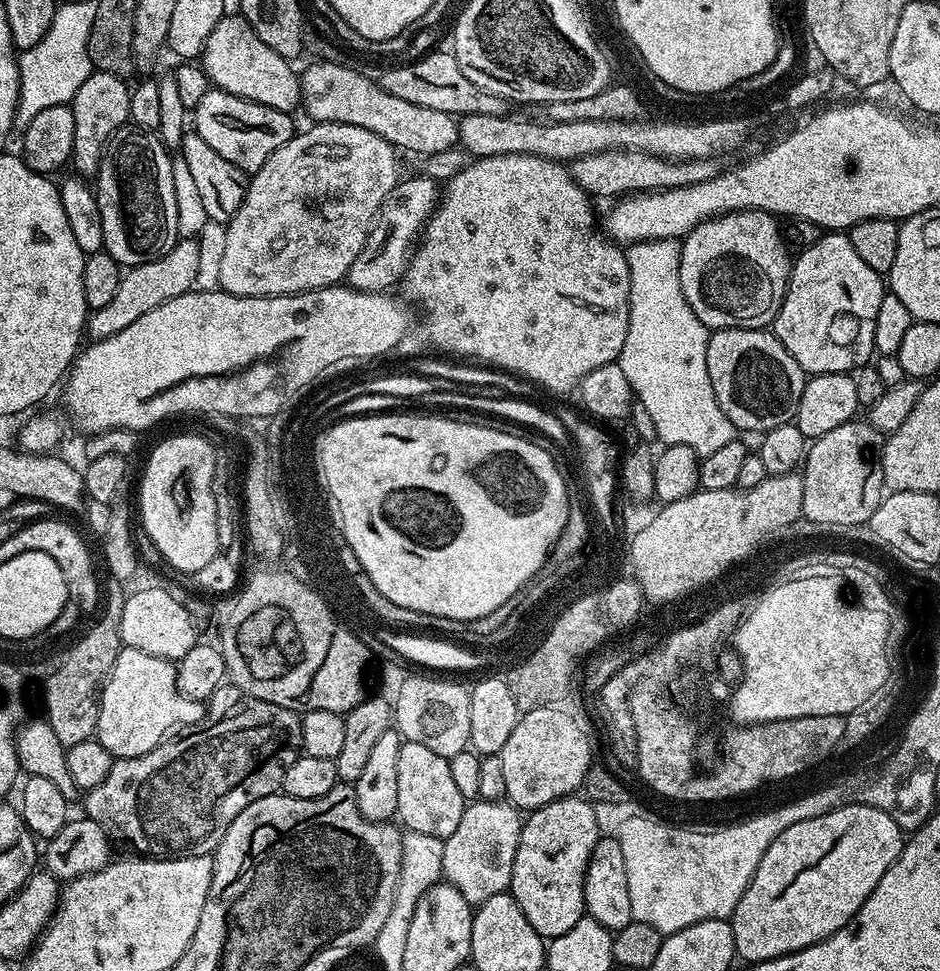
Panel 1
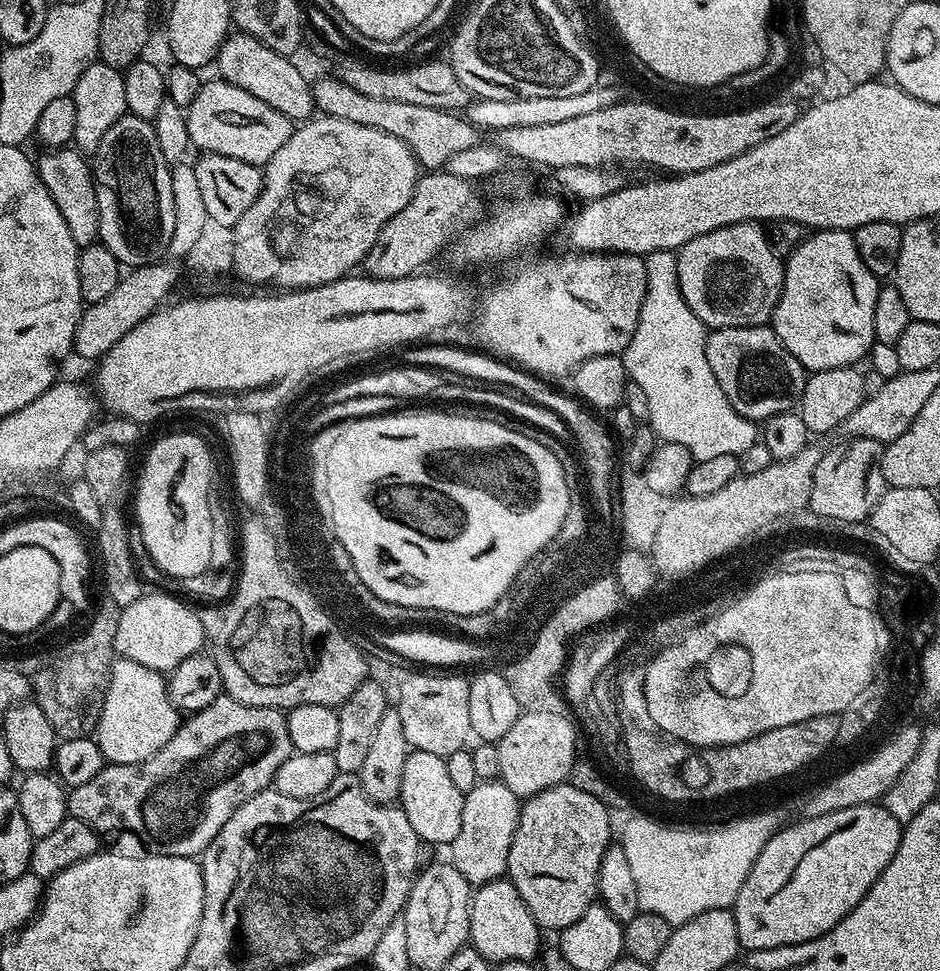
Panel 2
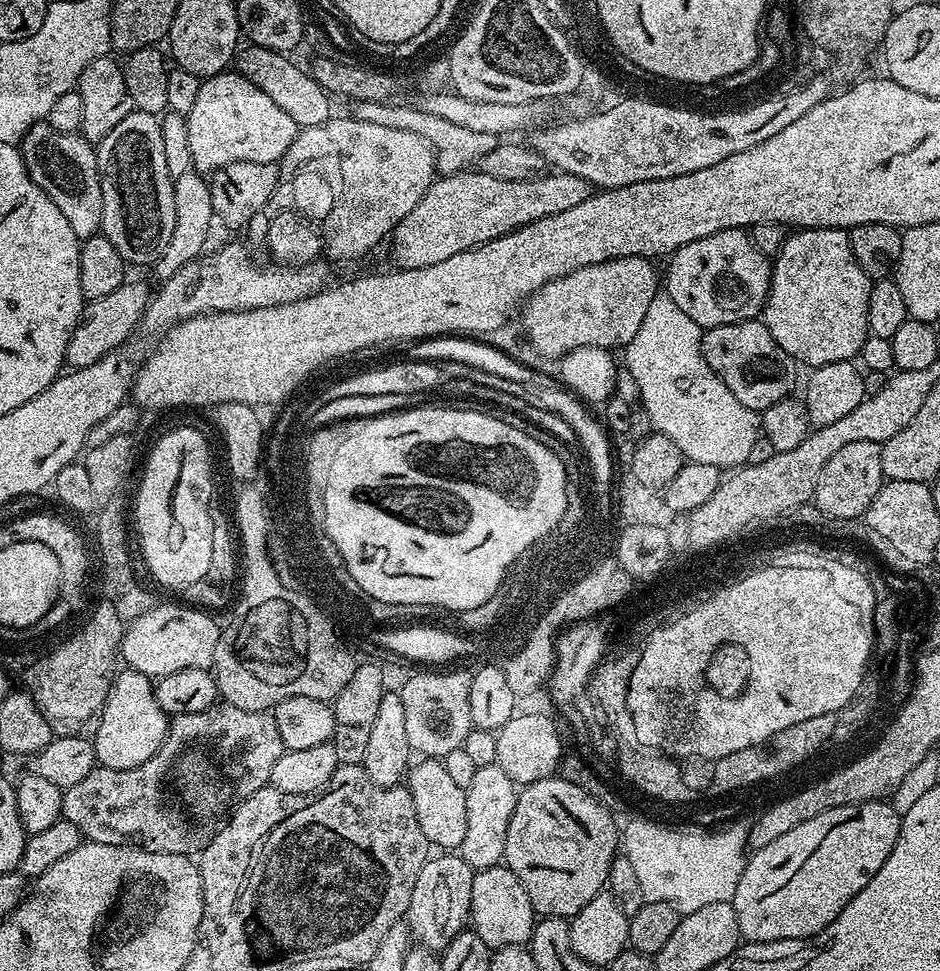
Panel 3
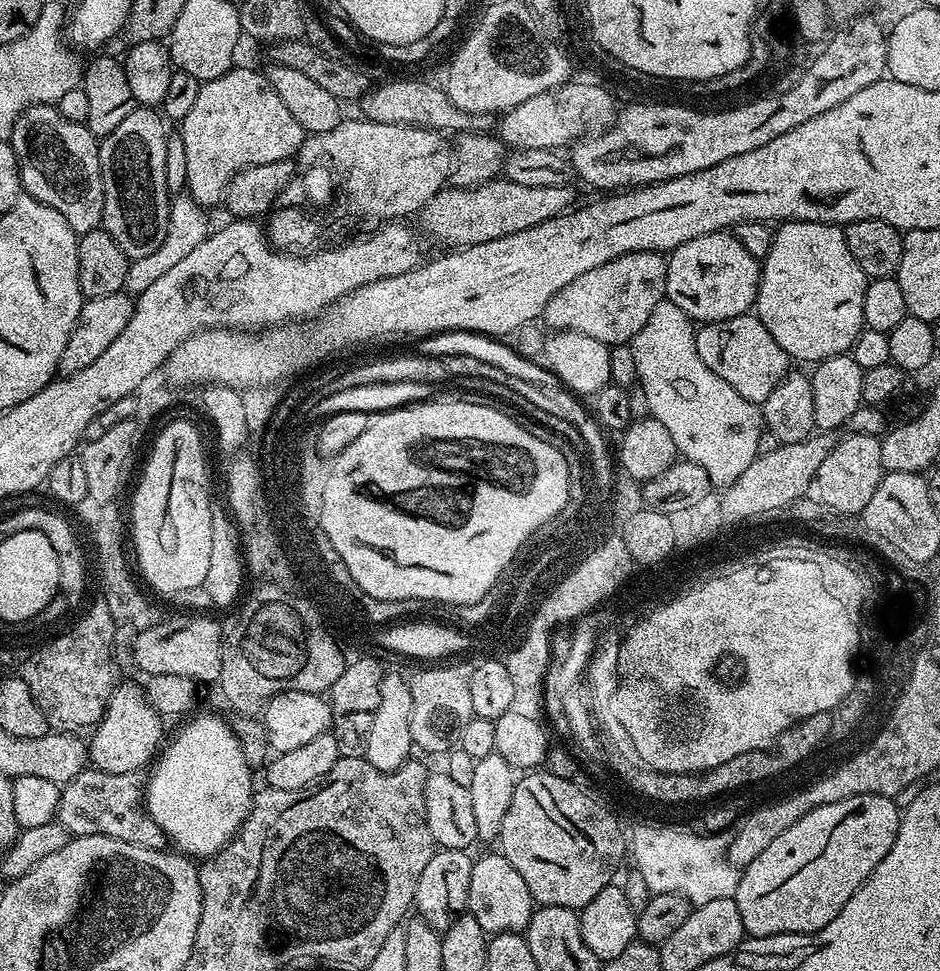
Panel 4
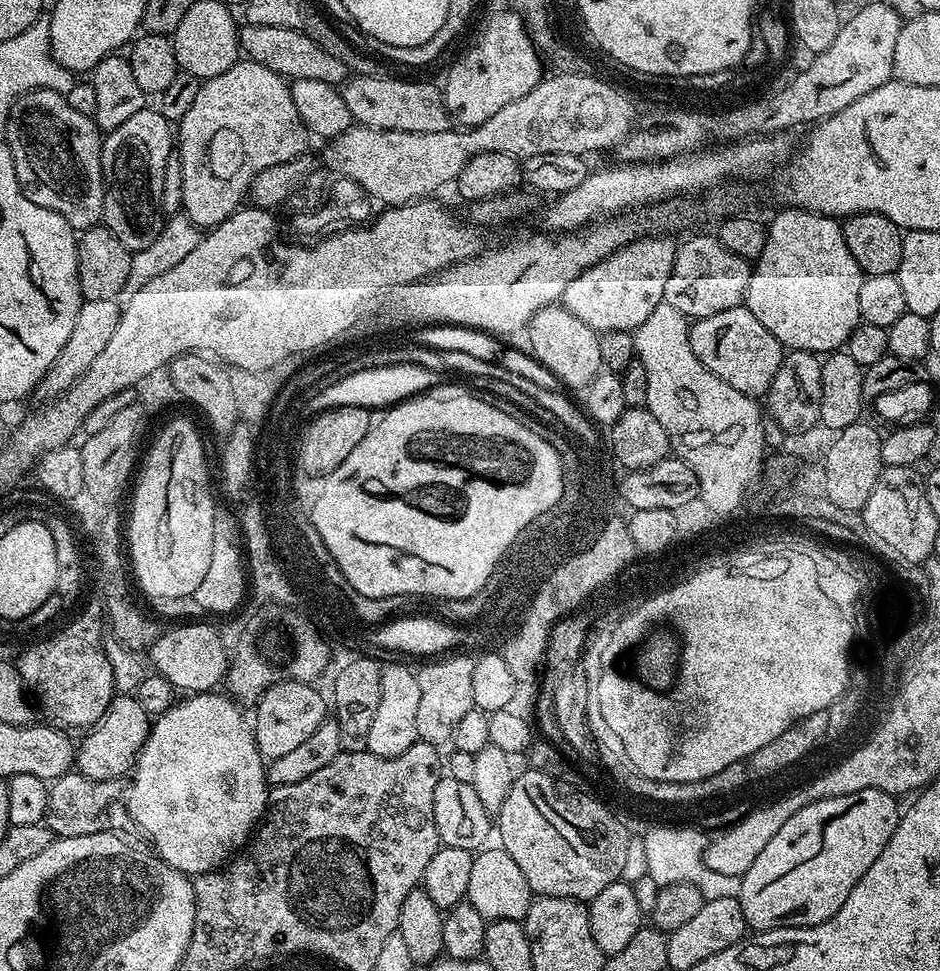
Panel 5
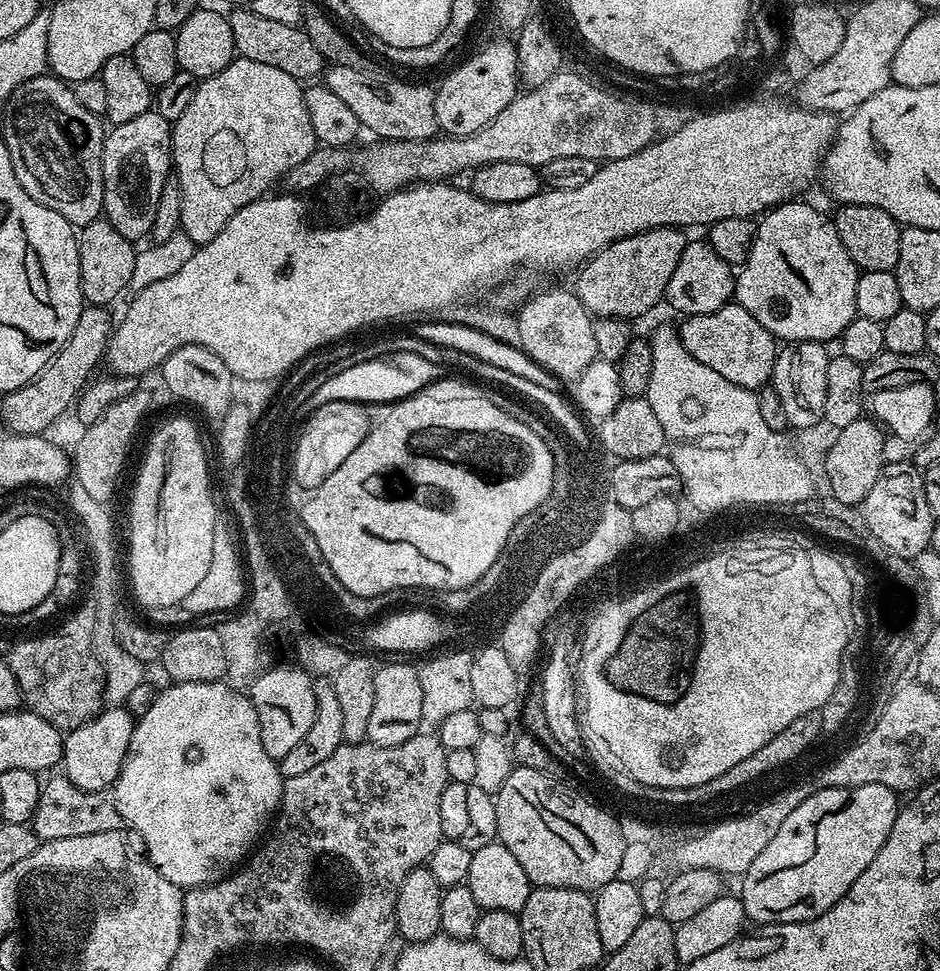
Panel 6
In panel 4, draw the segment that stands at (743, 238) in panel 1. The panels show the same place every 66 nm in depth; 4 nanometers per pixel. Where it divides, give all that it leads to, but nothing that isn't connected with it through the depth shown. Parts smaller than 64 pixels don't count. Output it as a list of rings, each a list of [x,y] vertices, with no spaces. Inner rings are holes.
[[[731,231],[711,232],[702,238],[682,242],[682,246],[672,249],[666,263],[668,269],[664,279],[664,296],[667,303],[682,310],[693,322],[713,324],[726,318],[738,318],[745,315],[755,305],[756,291],[760,289],[762,264],[759,259],[747,252]]]

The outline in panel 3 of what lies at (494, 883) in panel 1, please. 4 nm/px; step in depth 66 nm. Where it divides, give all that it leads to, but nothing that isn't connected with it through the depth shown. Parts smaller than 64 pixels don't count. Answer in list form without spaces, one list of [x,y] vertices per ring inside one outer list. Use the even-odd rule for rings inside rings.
[[[499,764],[480,767],[476,770],[473,782],[466,789],[466,838],[462,838],[458,849],[459,855],[474,870],[494,868],[503,861],[506,846],[506,830],[510,826],[510,814],[518,795],[517,785],[512,783]]]

